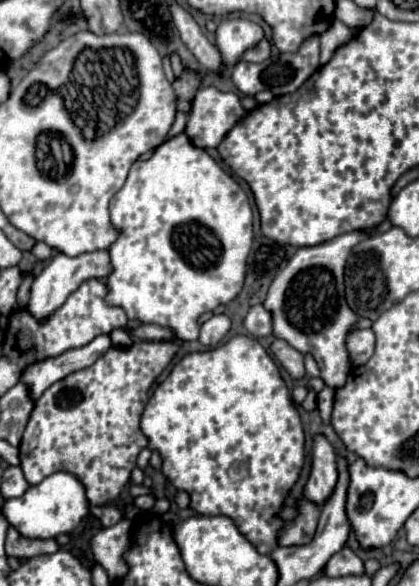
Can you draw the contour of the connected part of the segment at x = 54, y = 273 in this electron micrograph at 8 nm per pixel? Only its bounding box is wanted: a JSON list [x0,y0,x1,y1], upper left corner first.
[28,250,110,320]

